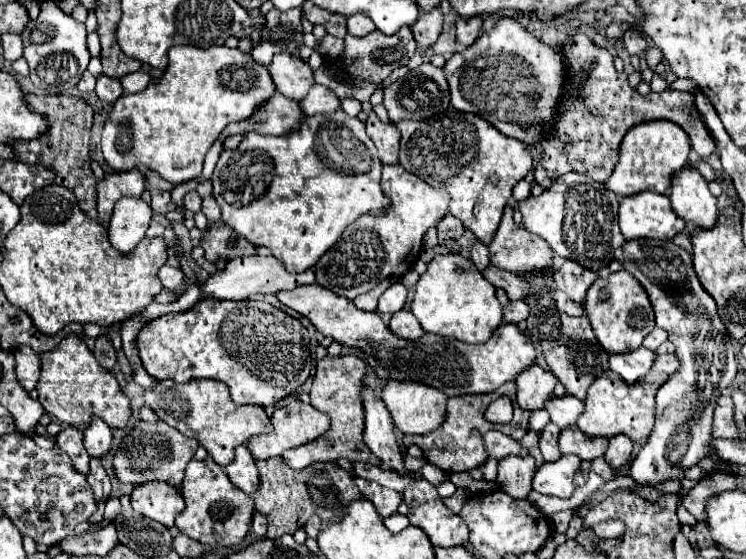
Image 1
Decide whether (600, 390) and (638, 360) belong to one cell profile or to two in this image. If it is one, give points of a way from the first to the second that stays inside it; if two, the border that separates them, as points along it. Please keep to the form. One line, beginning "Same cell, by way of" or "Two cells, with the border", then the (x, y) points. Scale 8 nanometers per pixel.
Two cells, with the border (610, 371), (619, 374), (628, 384), (641, 382), (645, 377), (650, 376), (651, 371), (653, 371)

